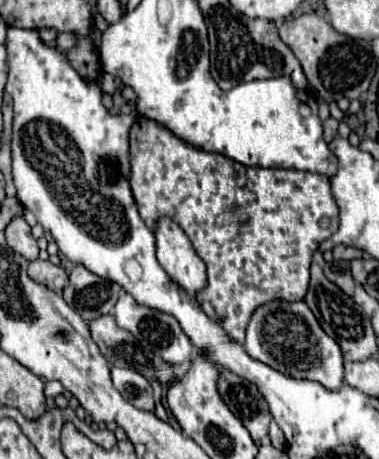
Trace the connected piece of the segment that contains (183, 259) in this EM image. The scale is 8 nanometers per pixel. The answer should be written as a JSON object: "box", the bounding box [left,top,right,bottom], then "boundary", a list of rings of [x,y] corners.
{"box":[155,218,207,294],"boundary":[[[161,218],[155,230],[157,238],[157,260],[173,282],[185,292],[197,294],[205,288],[207,274],[205,262],[193,250],[187,234],[169,218]]]}

